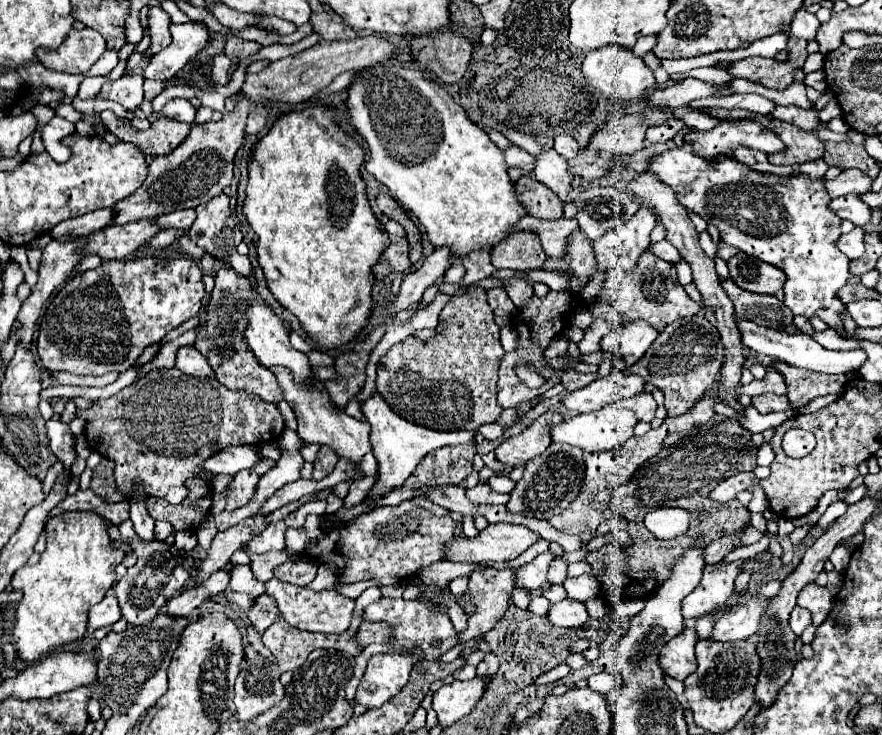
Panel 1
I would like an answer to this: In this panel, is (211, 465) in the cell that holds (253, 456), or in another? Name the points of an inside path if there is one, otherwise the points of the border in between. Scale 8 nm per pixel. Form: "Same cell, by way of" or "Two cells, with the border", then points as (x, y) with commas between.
Same cell, by way of (232, 463)

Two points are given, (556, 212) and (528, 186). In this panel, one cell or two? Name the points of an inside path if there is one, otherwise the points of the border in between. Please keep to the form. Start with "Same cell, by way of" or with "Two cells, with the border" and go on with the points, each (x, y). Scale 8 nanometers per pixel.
Same cell, by way of (545, 203), (531, 185)

